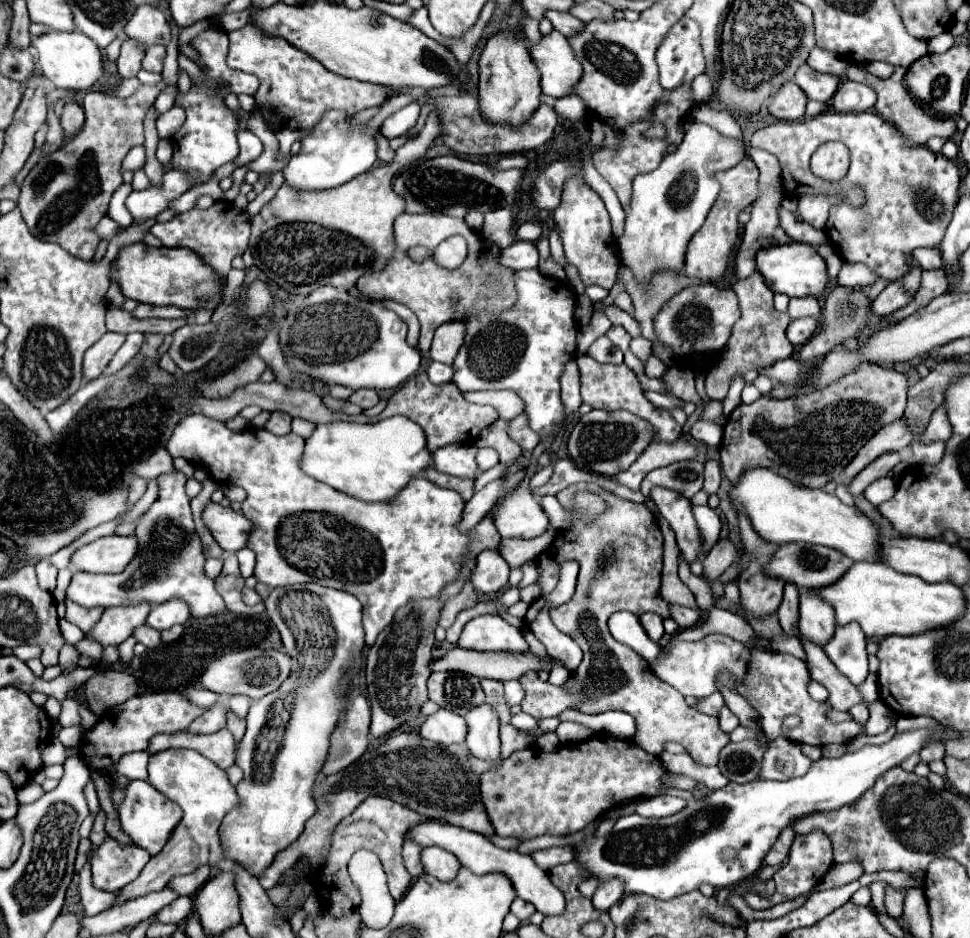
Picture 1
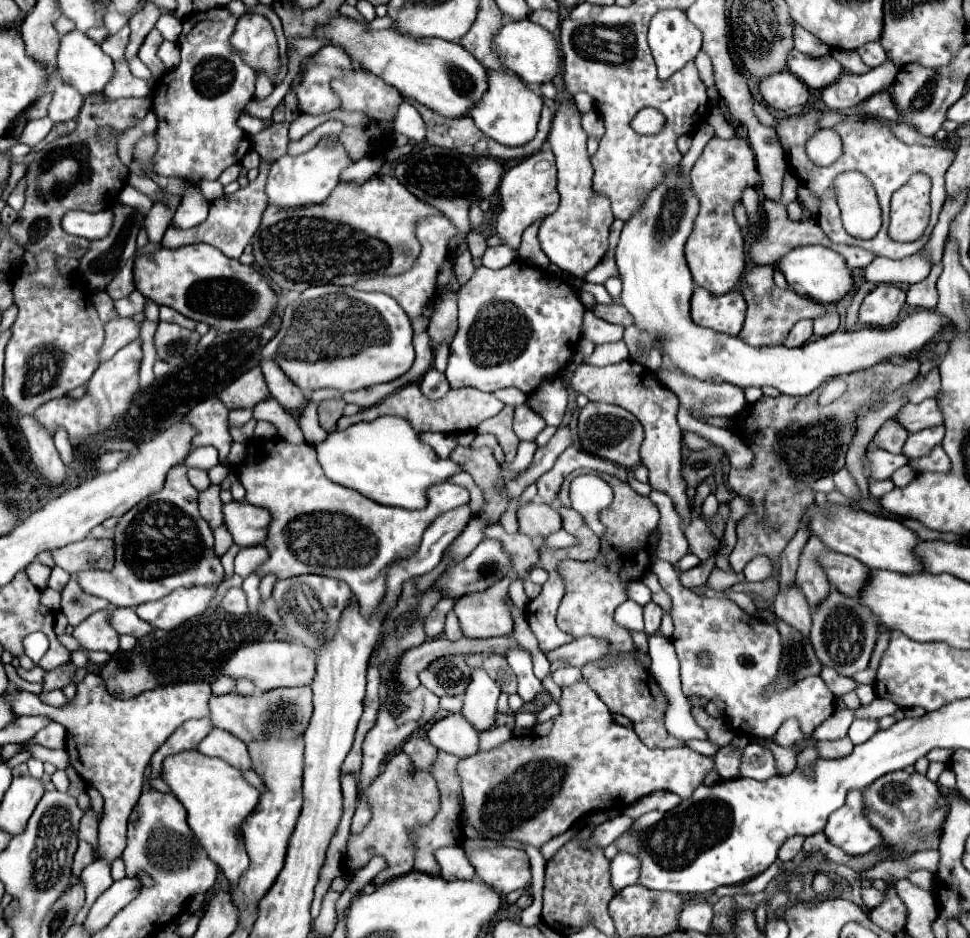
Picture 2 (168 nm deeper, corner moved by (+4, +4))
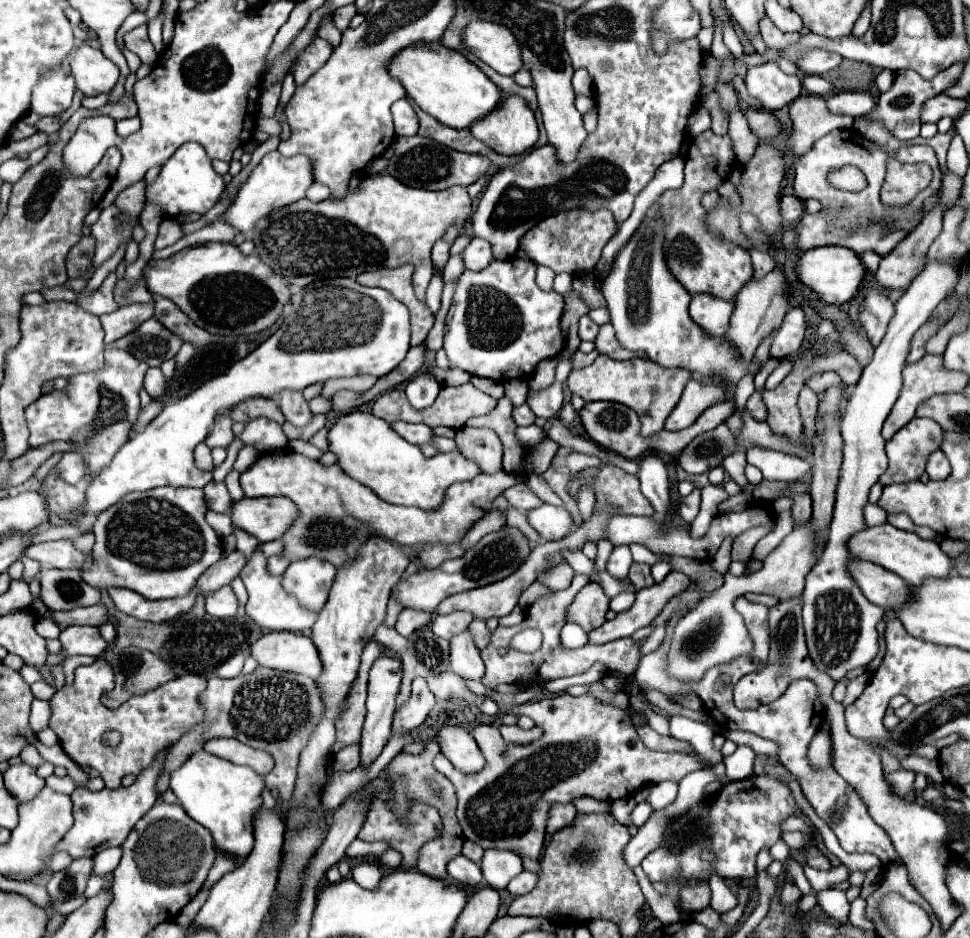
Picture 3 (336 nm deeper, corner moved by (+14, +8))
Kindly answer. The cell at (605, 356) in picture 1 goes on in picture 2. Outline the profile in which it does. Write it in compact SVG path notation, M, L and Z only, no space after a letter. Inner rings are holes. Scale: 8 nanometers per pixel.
M623 340L619 342L611 342L611 344L599 344L595 346L593 354L587 358L589 364L593 366L609 366L609 364L617 364L621 360L627 360L629 352Z

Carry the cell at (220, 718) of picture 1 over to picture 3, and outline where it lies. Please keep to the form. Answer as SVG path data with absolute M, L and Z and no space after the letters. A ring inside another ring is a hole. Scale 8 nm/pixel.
M167 750L159 752L153 766L149 766L147 772L137 776L137 780L129 788L117 788L117 790L103 788L97 792L87 788L77 788L71 794L75 824L63 836L63 840L53 848L53 852L63 850L71 858L81 858L81 856L95 856L97 852L111 846L121 846L129 836L129 832L133 830L133 826L137 824L137 820L141 820L157 800L155 784L157 784L157 776L161 774L161 758L165 758L165 754Z

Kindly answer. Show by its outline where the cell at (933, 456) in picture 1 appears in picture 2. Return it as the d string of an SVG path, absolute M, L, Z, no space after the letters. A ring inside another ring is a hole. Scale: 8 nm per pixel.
M935 446L927 456L921 458L911 458L909 466L915 472L947 472L949 466L949 456L943 452L941 446Z

